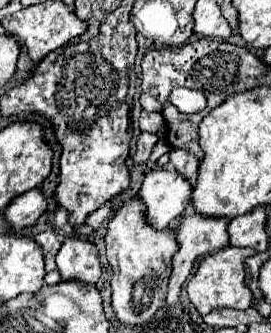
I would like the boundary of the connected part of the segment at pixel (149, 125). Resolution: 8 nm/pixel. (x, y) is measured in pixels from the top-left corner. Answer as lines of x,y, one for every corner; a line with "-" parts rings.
142,111
140,115
140,129
142,131
150,131
150,133
158,133
158,129
164,125
164,117
160,113
150,113
150,111

